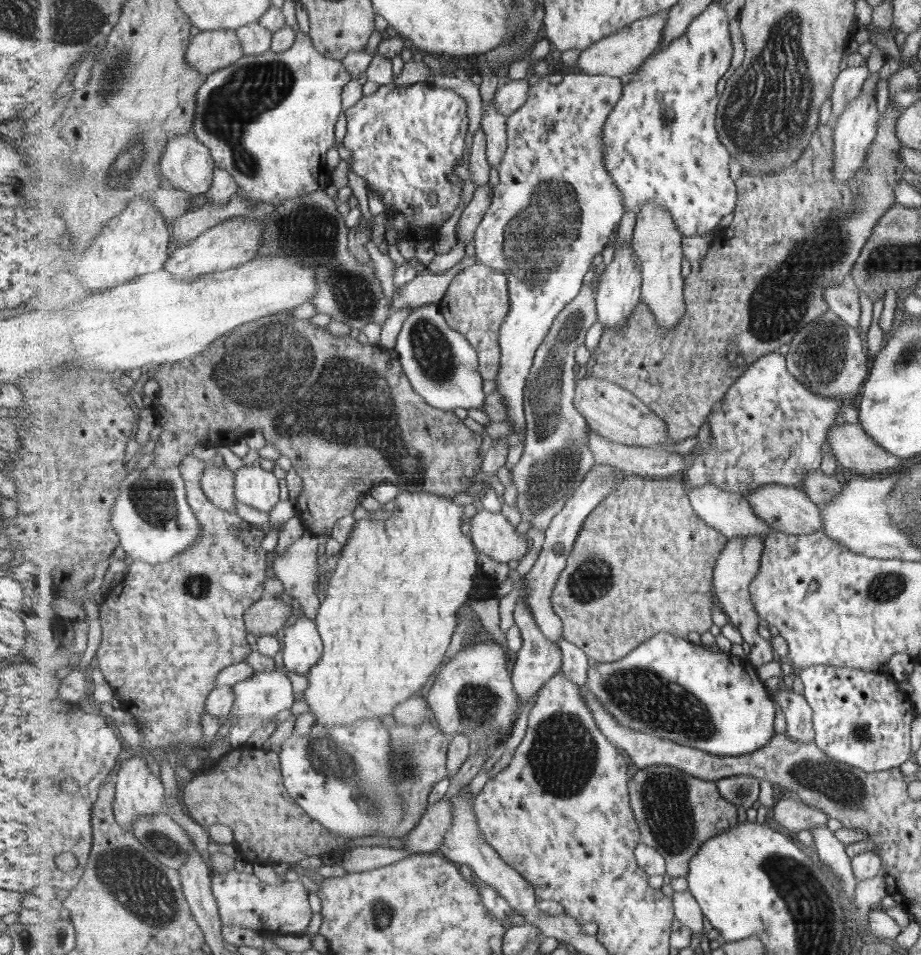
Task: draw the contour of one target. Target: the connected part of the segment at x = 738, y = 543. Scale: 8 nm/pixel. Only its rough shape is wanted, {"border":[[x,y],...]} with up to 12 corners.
{"border":[[761,536],[728,540],[714,570],[721,610],[750,645],[755,667],[777,661],[751,595]]}

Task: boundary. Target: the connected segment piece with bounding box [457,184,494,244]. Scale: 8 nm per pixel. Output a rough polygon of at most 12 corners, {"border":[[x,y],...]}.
{"border":[[494,187],[475,188],[458,222],[458,242],[475,233],[493,202]]}

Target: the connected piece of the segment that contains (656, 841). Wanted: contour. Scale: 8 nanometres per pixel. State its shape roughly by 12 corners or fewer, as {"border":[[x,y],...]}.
{"border":[[657,765],[631,776],[641,842],[687,878],[738,824],[716,781]]}

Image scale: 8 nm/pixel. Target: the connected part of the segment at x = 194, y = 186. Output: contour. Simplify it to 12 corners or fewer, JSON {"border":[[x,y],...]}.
{"border":[[190,134],[171,138],[165,185],[193,195],[214,184],[214,156]]}

